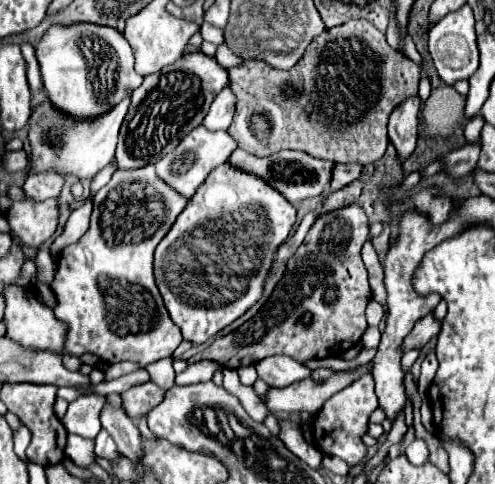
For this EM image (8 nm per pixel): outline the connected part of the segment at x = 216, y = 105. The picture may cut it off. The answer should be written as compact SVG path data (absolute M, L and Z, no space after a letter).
M223 88L211 104L209 114L203 120L207 130L227 130L235 112L235 96L229 88Z

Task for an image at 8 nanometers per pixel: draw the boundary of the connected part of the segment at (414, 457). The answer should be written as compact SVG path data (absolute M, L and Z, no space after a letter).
M415 438L415 442L411 446L407 446L405 450L405 455L413 464L423 464L427 460L427 454L429 454L427 444L421 438Z

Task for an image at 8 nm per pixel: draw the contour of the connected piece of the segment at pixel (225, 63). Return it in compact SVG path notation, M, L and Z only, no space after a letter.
M221 44L221 46L217 48L215 60L217 60L223 68L229 68L229 66L235 66L235 64L241 64L241 62L243 62L243 58L239 58L237 54L233 54L225 44Z

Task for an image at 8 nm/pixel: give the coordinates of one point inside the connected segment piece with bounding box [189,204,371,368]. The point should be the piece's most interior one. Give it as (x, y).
(329, 261)

